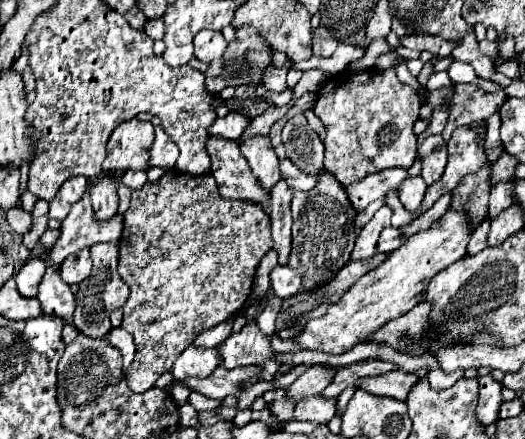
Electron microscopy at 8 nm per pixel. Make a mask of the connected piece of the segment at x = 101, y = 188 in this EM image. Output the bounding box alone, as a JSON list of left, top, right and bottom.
[89,171,119,219]

